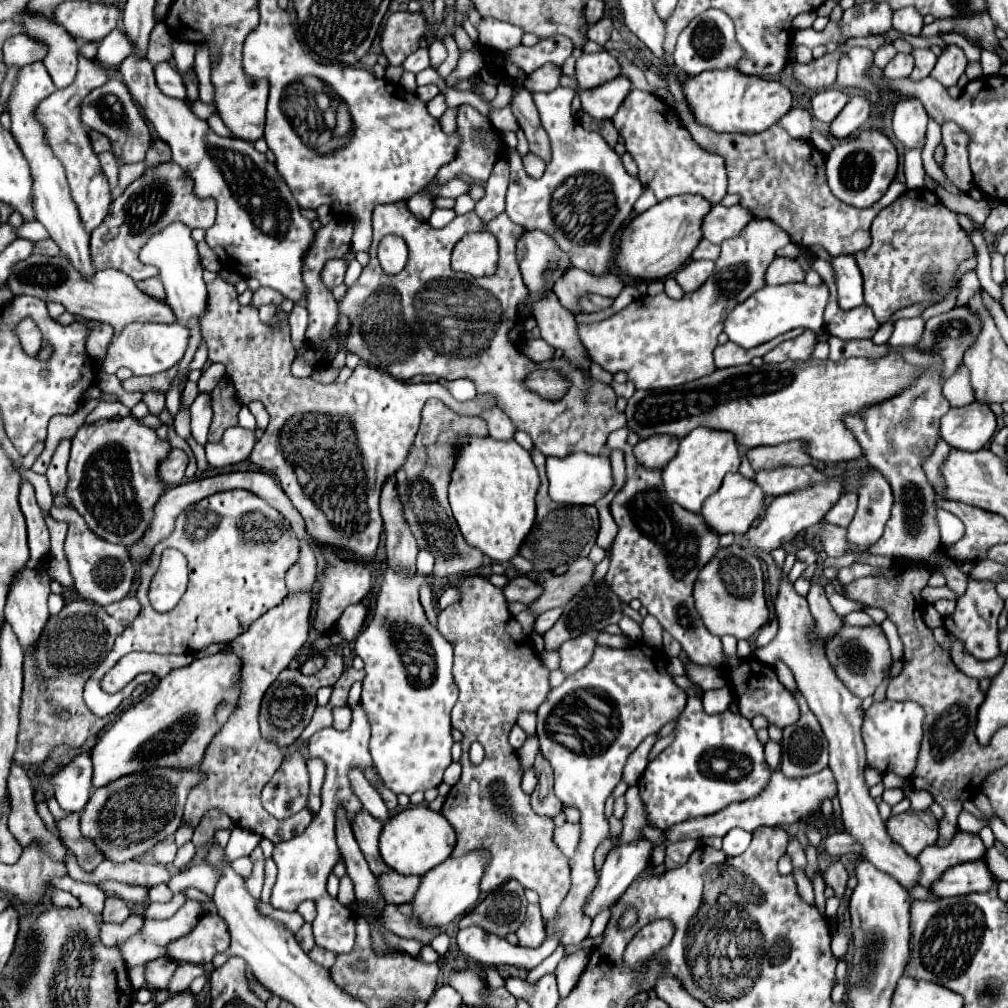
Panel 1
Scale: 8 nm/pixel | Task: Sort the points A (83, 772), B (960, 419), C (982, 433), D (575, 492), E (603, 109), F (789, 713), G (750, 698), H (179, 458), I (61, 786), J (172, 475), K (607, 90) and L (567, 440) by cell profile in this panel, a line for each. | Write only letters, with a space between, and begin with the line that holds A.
A I
B C
D
E K
F G
H J
L

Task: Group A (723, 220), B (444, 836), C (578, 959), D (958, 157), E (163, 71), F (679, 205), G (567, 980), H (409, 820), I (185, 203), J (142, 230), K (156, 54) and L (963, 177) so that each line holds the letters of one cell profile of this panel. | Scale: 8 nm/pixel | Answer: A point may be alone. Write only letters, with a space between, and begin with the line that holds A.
A
B H
C G
D L
E
F
I J
K

